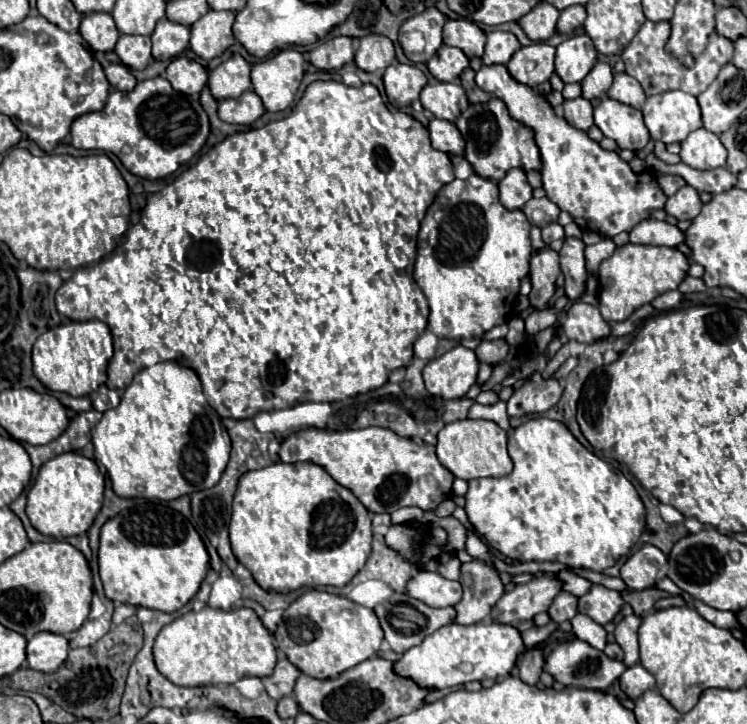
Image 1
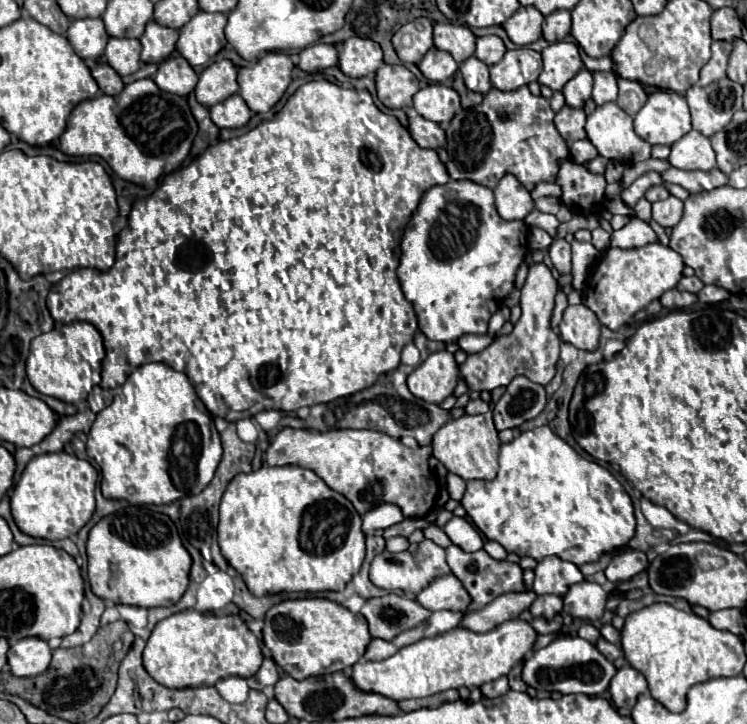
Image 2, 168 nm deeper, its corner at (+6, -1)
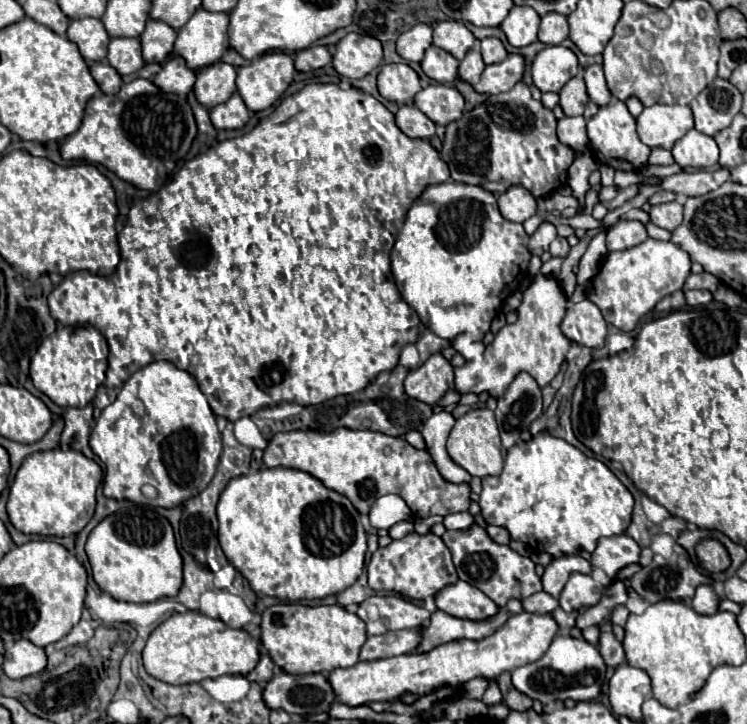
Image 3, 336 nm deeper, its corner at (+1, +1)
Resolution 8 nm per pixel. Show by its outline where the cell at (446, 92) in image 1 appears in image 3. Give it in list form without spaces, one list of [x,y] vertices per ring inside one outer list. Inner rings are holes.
[[[431,83],[429,87],[421,89],[415,95],[415,105],[435,125],[449,125],[451,121],[457,121],[461,117],[465,101],[455,87],[441,85],[441,83]]]

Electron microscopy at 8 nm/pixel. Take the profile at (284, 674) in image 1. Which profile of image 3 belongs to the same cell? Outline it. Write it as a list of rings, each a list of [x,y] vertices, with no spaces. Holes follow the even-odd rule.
[[[261,655],[259,663],[255,665],[255,669],[253,669],[251,673],[247,673],[245,677],[247,677],[249,681],[255,681],[255,683],[259,683],[259,685],[265,685],[265,683],[273,677],[273,667],[275,667],[275,663],[271,661],[271,657],[269,657],[269,655]]]

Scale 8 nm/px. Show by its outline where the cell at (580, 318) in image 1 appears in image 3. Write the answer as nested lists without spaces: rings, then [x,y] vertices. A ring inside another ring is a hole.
[[[581,301],[569,305],[561,331],[575,343],[585,347],[603,347],[607,335],[607,323],[599,311],[599,307],[591,301]]]

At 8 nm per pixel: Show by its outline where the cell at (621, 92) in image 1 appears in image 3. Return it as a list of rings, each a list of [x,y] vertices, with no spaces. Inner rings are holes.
[[[589,65],[587,69],[583,69],[583,81],[587,85],[587,95],[591,97],[593,103],[597,103],[599,107],[601,105],[607,105],[613,97],[607,89],[607,83],[605,83],[605,75],[603,75],[603,69],[601,65]]]

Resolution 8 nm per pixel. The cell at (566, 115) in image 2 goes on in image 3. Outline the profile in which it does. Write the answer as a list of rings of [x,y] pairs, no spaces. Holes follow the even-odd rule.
[[[563,117],[557,123],[557,137],[563,145],[571,147],[577,153],[583,153],[589,149],[589,139],[587,139],[583,117]]]

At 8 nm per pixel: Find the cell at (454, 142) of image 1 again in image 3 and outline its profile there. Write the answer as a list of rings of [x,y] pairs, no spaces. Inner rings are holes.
[[[401,105],[395,113],[395,123],[407,137],[429,139],[435,135],[435,123],[413,105]]]

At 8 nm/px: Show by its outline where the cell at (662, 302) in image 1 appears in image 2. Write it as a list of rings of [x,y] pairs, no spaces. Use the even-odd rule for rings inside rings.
[[[670,289],[660,297],[662,307],[674,311],[674,309],[686,309],[692,303],[696,303],[696,295],[694,293],[680,293],[678,289]]]

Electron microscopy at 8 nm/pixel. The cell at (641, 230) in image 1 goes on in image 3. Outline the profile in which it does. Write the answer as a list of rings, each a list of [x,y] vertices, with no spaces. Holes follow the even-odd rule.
[[[617,221],[607,231],[607,251],[623,251],[635,247],[647,239],[645,225],[641,221]]]

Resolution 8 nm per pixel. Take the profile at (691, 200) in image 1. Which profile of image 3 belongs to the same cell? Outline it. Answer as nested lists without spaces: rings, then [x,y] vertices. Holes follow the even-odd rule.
[[[677,201],[653,205],[649,211],[649,217],[651,217],[651,223],[655,223],[657,227],[675,231],[683,221],[683,205],[679,205]]]

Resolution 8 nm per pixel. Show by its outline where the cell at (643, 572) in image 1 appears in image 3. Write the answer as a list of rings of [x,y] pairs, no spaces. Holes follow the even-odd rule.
[[[625,533],[615,537],[601,537],[595,551],[591,553],[591,563],[601,567],[609,577],[615,577],[621,567],[639,561],[639,551],[639,545]]]

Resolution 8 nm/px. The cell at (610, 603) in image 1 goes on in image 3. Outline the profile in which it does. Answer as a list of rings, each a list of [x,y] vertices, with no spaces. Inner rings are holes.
[[[573,573],[567,581],[567,585],[563,587],[561,595],[559,595],[559,605],[571,613],[573,609],[581,609],[595,605],[603,595],[603,585],[593,581],[591,575],[583,575],[583,573]]]

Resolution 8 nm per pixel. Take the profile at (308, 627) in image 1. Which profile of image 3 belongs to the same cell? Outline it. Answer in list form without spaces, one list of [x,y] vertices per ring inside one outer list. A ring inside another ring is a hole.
[[[279,603],[261,615],[261,643],[267,647],[275,665],[285,673],[329,673],[337,667],[351,667],[359,661],[359,649],[367,639],[363,621],[339,605],[307,607]]]

